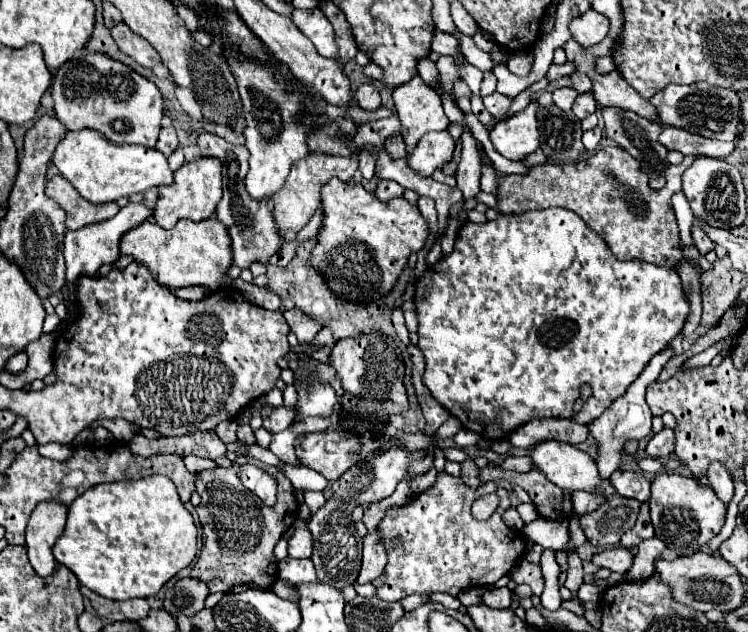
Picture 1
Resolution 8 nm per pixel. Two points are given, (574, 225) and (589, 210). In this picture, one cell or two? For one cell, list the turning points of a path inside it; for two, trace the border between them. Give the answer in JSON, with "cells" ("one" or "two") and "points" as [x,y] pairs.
{"cells":"two","points":[[521,214],[555,207],[571,210],[584,220],[585,225],[588,225],[594,232],[602,235],[612,254],[618,259]]}

